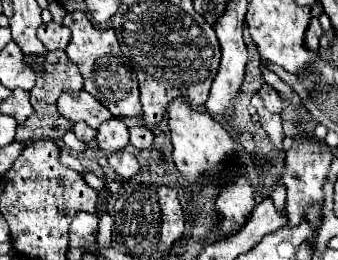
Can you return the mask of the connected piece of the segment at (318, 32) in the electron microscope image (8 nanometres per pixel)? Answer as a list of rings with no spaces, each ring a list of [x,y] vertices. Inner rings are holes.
[[[312,18],[312,20],[310,20],[310,26],[308,26],[308,30],[306,30],[306,38],[304,38],[304,44],[308,46],[308,50],[312,50],[312,52],[318,50],[318,40],[320,40],[320,36],[322,36],[322,26],[320,26],[318,18]]]

